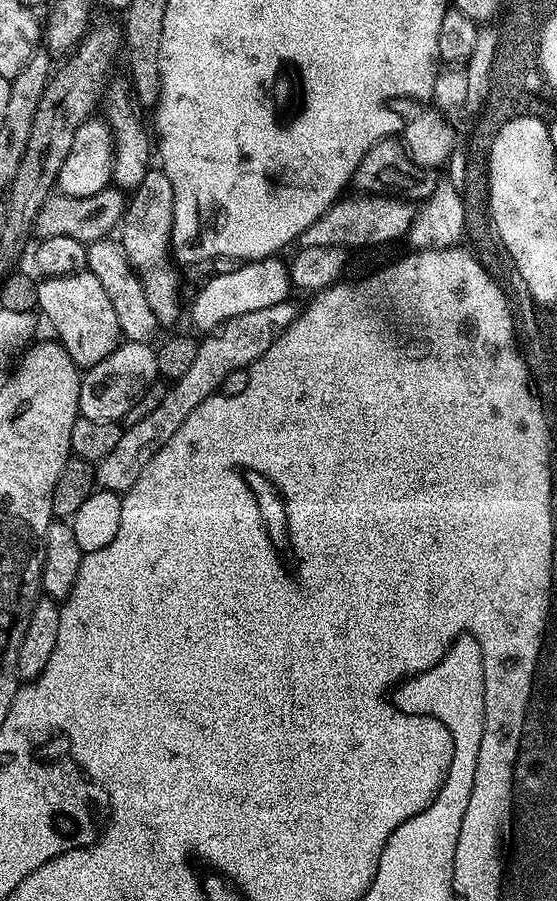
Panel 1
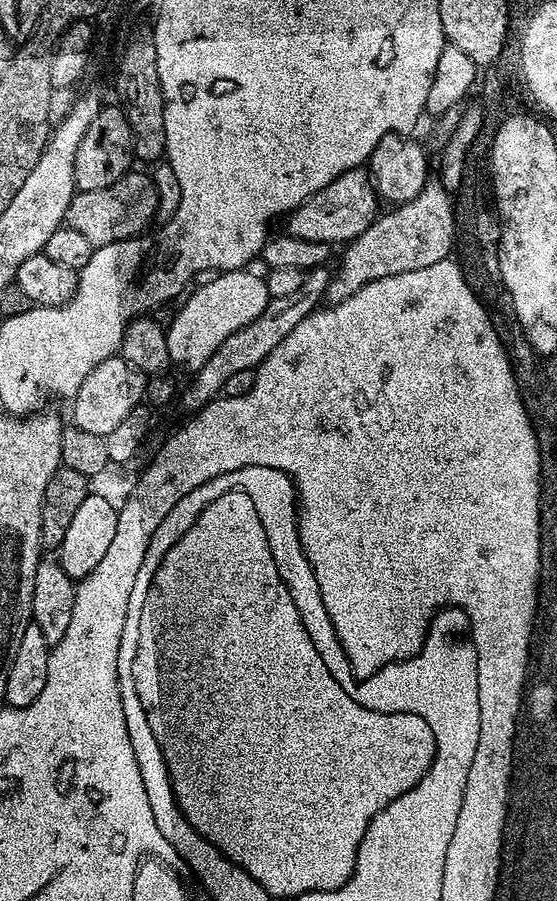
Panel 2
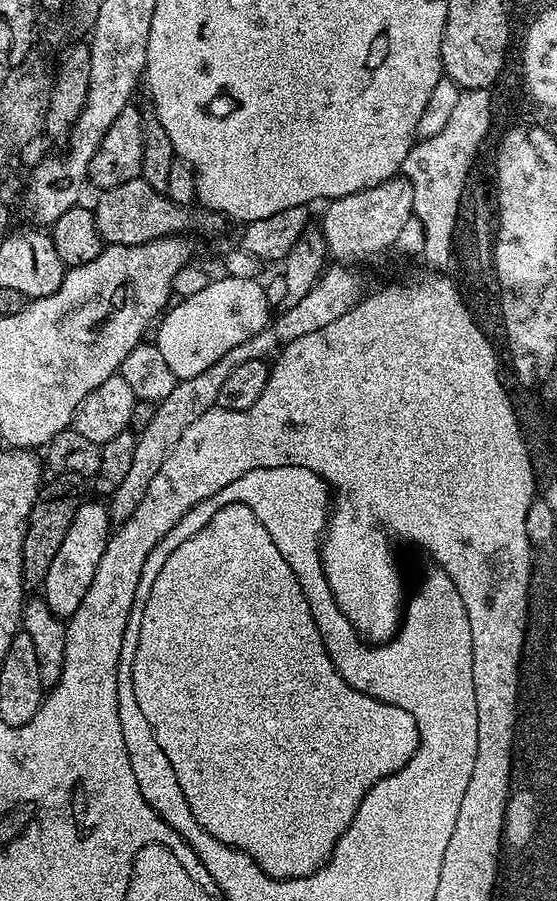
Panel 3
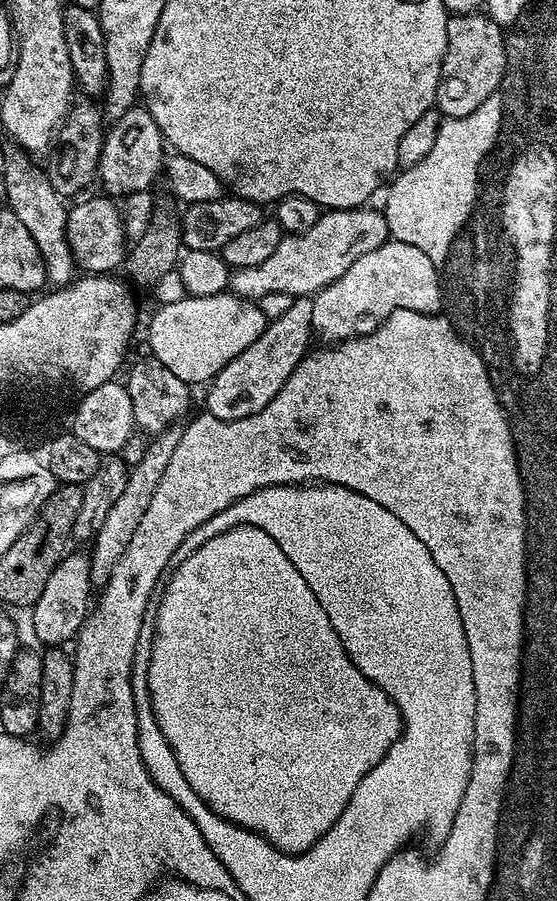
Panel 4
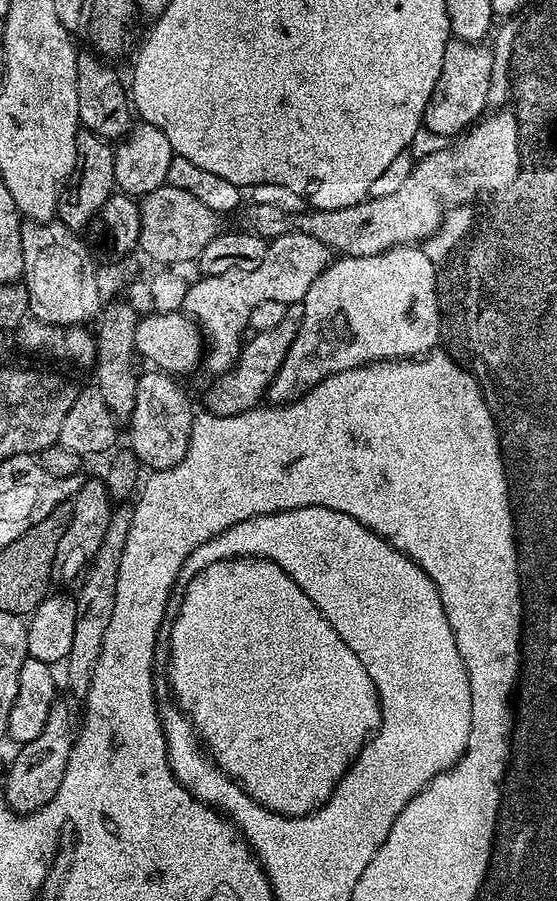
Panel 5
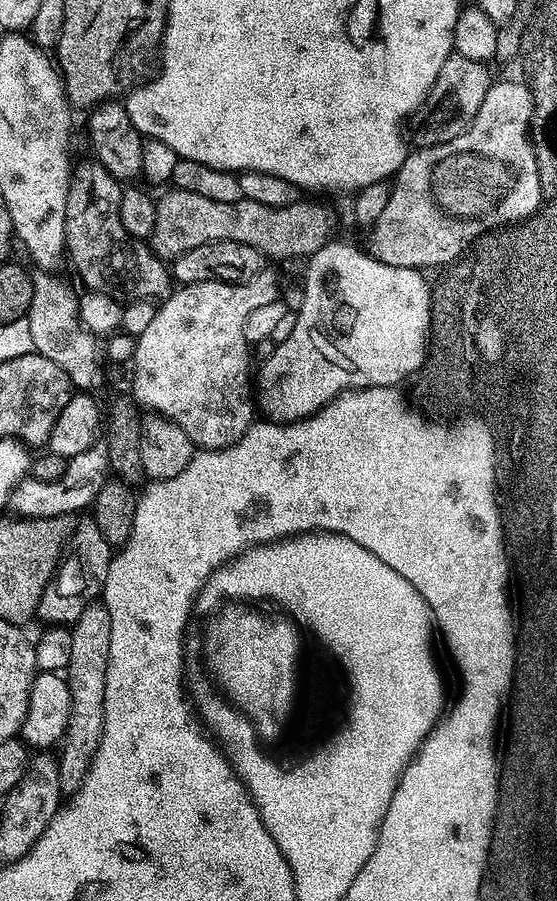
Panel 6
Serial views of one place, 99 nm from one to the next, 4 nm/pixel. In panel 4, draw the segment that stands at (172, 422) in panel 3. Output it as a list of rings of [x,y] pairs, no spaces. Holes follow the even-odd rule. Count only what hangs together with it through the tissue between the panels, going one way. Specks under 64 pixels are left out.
[[[173,426],[164,432],[155,433],[148,441],[148,449],[142,460],[137,465],[129,467],[126,490],[122,490],[121,496],[114,501],[106,522],[102,522],[98,534],[90,542],[90,548],[92,548],[89,560],[90,582],[93,589],[99,590],[104,587],[110,574],[114,574],[114,566],[118,566],[118,558],[126,554],[126,546],[130,546],[130,541],[134,539],[142,517],[146,514],[146,510],[150,510],[150,498],[154,498],[154,490],[158,490],[158,482],[162,482],[162,474],[166,474],[166,465],[174,455],[174,449],[178,446],[183,433],[184,429],[180,426]]]

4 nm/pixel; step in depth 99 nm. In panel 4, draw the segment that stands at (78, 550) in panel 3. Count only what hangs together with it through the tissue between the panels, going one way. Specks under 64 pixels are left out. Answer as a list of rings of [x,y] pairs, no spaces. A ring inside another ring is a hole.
[[[76,551],[64,556],[46,582],[46,589],[30,610],[35,636],[47,647],[59,647],[73,641],[80,632],[92,604],[93,586],[90,582],[90,556]]]

